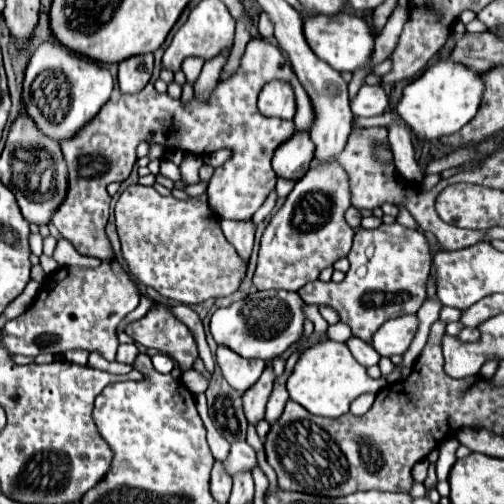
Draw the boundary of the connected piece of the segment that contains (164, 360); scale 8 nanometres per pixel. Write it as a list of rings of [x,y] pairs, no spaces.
[[[156,353],[156,355],[152,357],[152,363],[154,363],[154,367],[156,367],[158,371],[162,371],[162,373],[170,373],[170,371],[174,369],[174,361],[172,361],[168,355],[164,355],[164,353]]]

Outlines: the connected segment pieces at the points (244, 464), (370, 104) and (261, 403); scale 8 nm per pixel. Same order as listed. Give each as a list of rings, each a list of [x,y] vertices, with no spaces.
[[[246,441],[232,443],[230,455],[224,461],[224,465],[226,465],[230,475],[234,475],[236,471],[242,471],[242,469],[252,469],[256,463],[258,463],[256,461],[256,451]]]
[[[362,85],[362,89],[356,93],[356,97],[350,101],[352,113],[362,117],[382,115],[388,109],[388,95],[380,85]]]
[[[266,365],[260,379],[244,393],[242,399],[244,399],[244,413],[246,413],[248,423],[256,425],[264,417],[264,407],[266,407],[266,401],[268,401],[268,397],[272,393],[274,379],[276,379],[274,369],[270,365]]]

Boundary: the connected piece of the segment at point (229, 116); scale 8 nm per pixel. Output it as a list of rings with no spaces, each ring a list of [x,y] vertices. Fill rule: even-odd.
[[[250,39],[238,71],[230,79],[216,85],[210,101],[200,103],[192,99],[192,103],[182,105],[166,93],[160,95],[154,85],[148,83],[140,93],[122,93],[116,101],[110,99],[100,109],[100,113],[92,121],[88,121],[74,137],[60,141],[70,177],[66,199],[54,211],[50,223],[60,231],[62,237],[72,241],[78,253],[98,259],[110,259],[112,245],[104,233],[111,202],[110,195],[106,193],[106,185],[112,181],[124,181],[130,175],[136,161],[136,145],[140,141],[160,143],[168,151],[180,147],[180,150],[194,155],[208,155],[218,149],[230,149],[232,157],[222,167],[218,167],[208,181],[208,203],[210,209],[216,211],[216,215],[222,219],[246,221],[256,213],[256,209],[264,203],[264,199],[276,185],[276,173],[270,165],[276,147],[294,133],[294,123],[296,129],[310,129],[312,121],[314,111],[308,95],[300,87],[294,71],[284,61],[280,49],[262,39]],[[272,79],[284,79],[292,83],[298,97],[296,121],[264,117],[258,111],[256,97],[264,83]]]

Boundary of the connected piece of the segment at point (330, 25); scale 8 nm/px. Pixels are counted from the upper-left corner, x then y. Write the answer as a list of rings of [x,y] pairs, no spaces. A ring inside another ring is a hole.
[[[336,13],[336,15],[310,15],[304,17],[304,37],[310,49],[326,61],[336,71],[350,71],[354,73],[358,67],[364,67],[374,49],[374,35],[364,19],[352,13]]]

